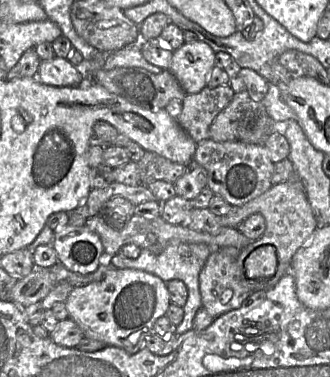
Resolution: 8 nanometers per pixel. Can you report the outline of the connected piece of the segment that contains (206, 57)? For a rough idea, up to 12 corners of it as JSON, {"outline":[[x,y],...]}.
{"outline":[[201,41],[173,52],[169,71],[188,95],[204,89],[216,52]]}

